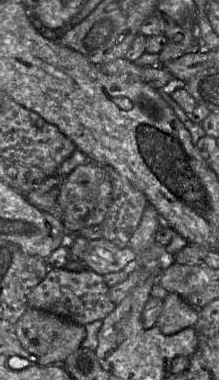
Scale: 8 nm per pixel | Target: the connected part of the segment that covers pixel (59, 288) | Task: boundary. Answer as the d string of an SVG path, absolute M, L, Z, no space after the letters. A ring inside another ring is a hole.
M50 267L43 278L29 293L28 307L49 312L55 316L85 326L96 320L103 320L116 307L109 298L109 286L103 276L86 268L72 271L64 267Z

